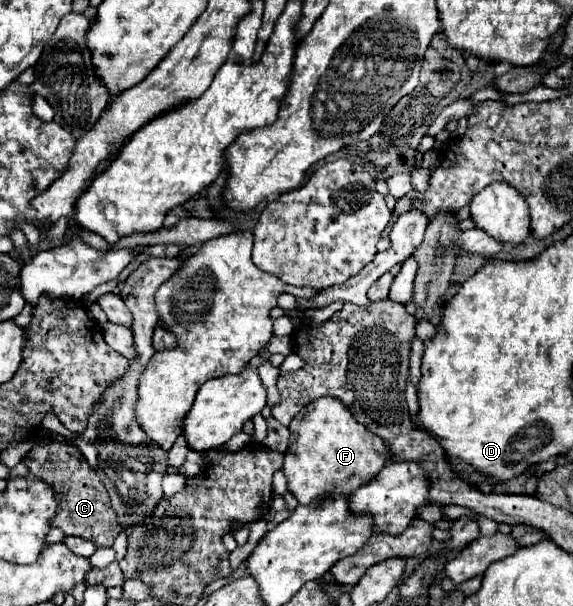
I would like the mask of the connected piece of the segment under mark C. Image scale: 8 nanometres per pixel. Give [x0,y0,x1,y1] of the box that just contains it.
[22,442,122,548]

